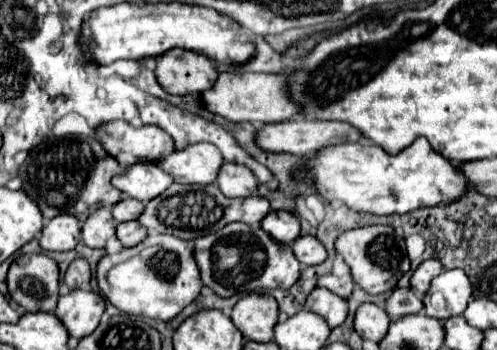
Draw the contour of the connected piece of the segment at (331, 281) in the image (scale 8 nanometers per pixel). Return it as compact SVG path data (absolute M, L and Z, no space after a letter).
M324 275L318 279L318 287L326 287L330 289L332 293L348 299L350 293L352 293L352 287L354 287L354 281L350 275L344 275L344 277L336 277L336 275Z

